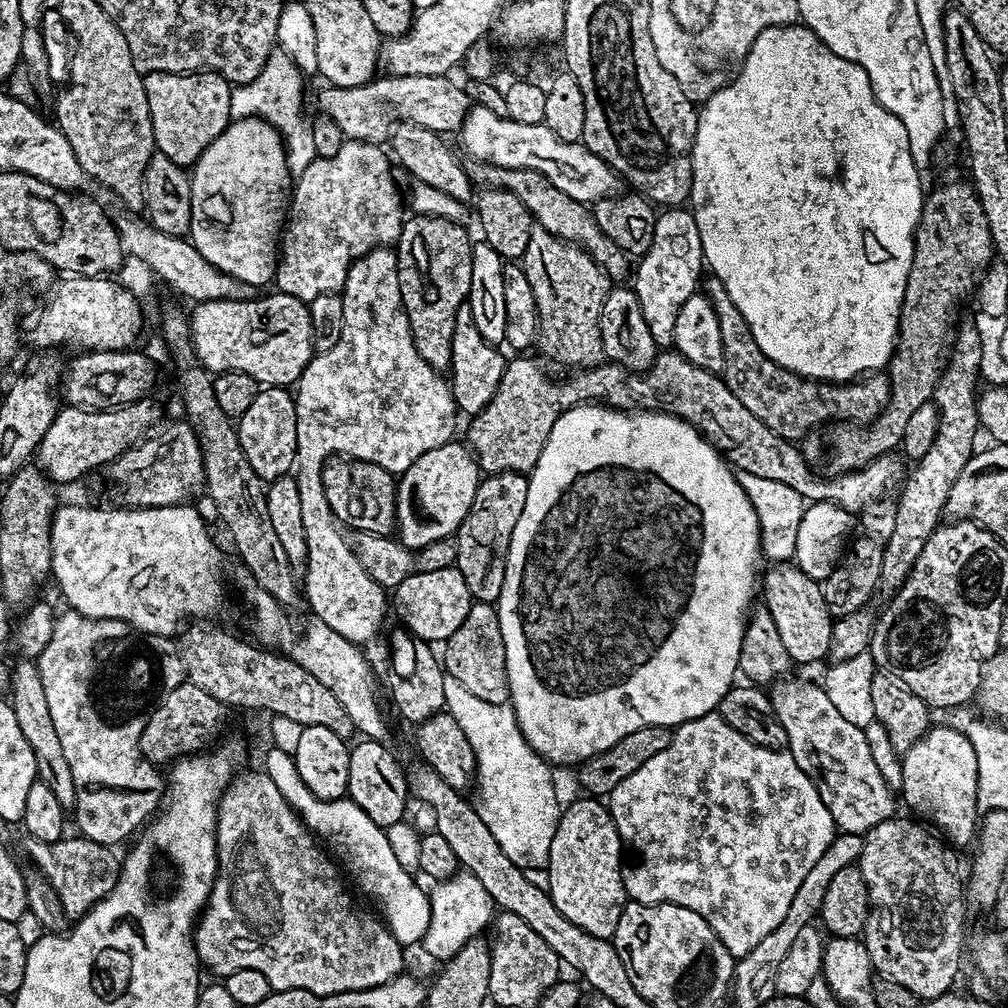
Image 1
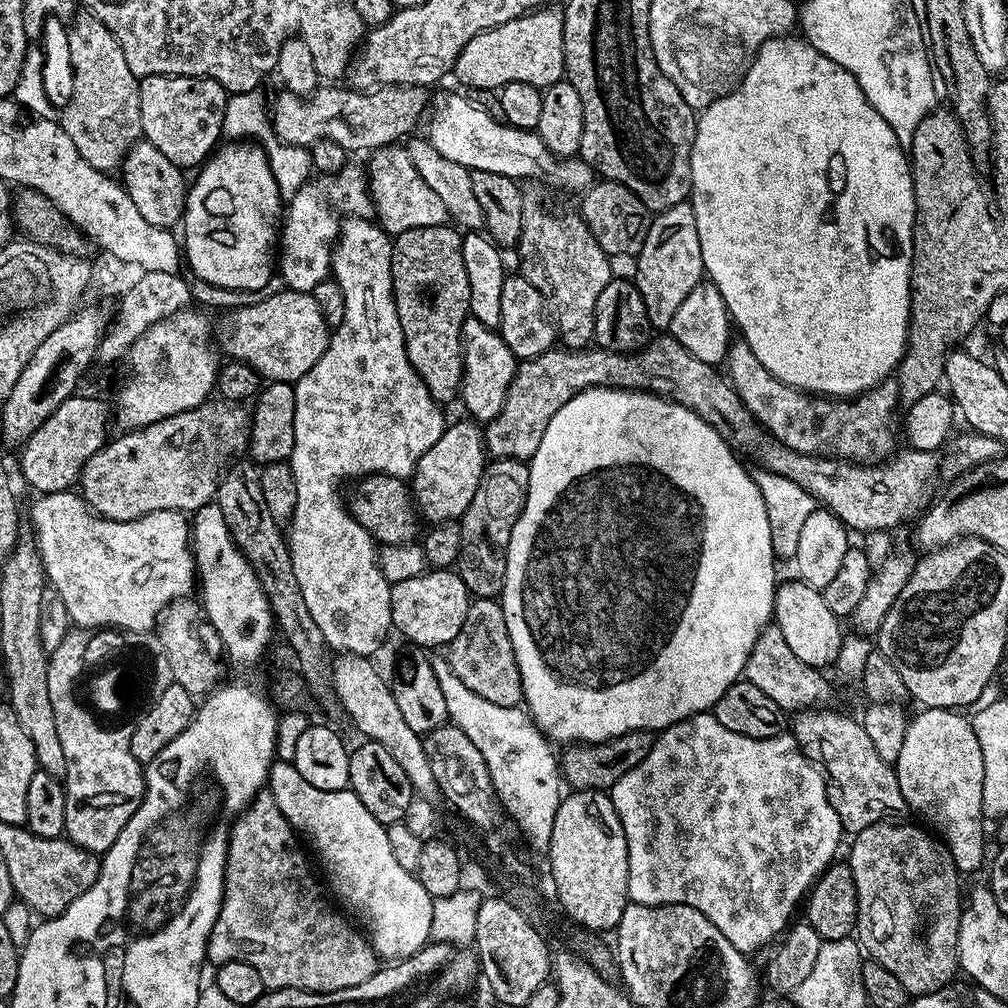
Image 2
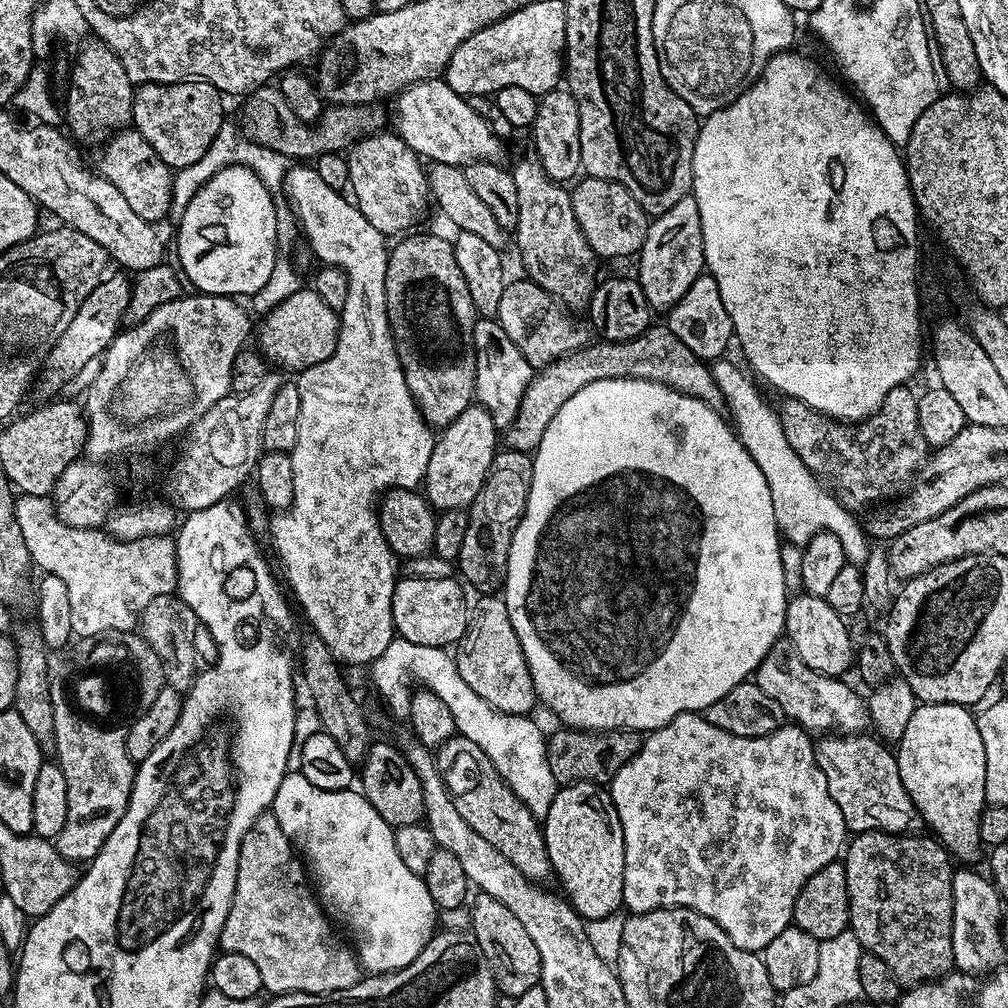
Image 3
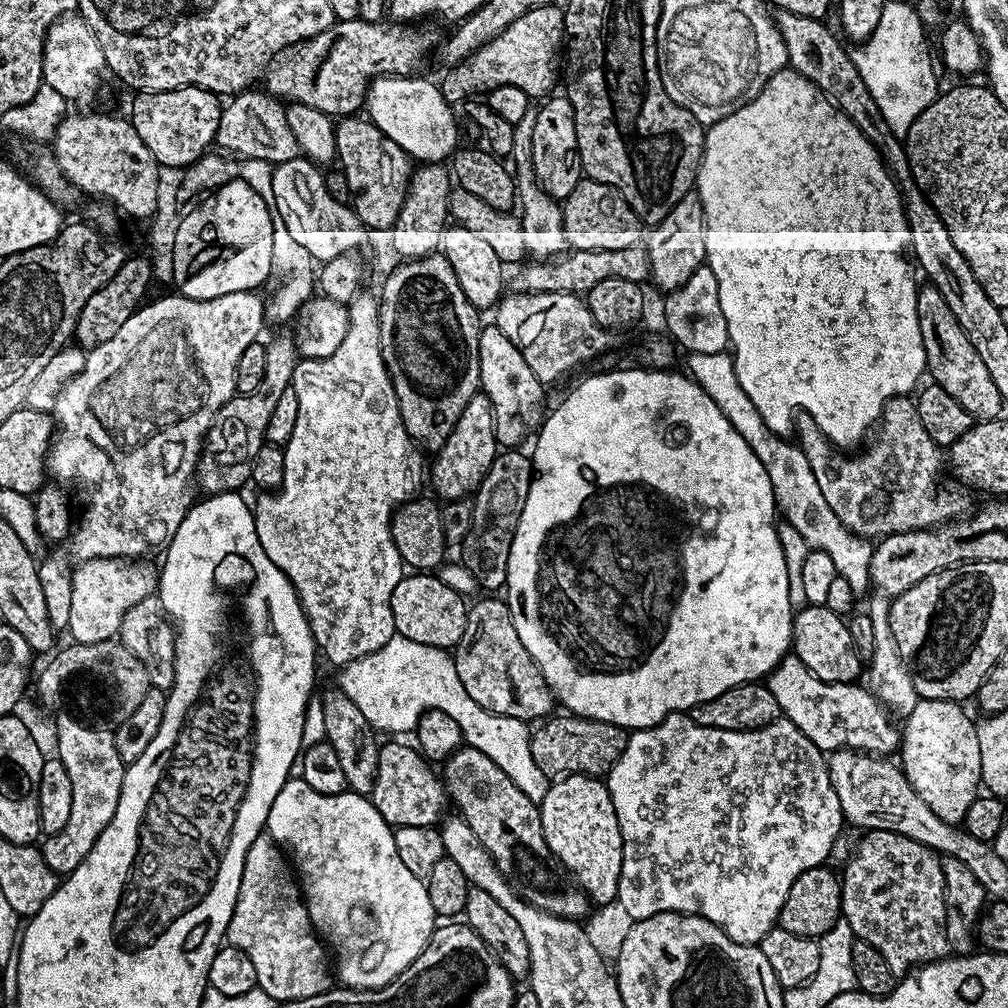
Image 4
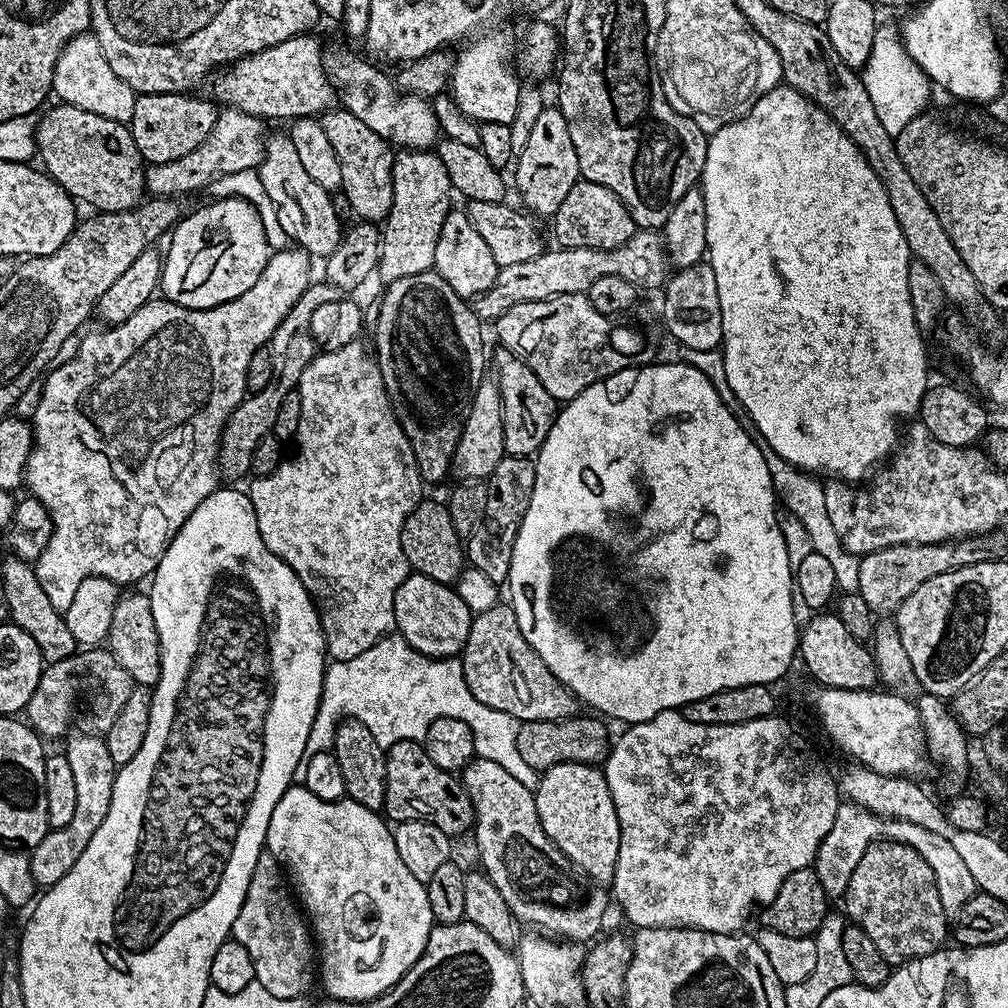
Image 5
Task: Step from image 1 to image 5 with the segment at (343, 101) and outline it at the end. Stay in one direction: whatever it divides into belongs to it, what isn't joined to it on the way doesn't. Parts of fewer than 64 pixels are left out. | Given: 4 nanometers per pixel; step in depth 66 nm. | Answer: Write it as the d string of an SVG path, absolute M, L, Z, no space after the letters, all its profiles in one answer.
M225 107L223 110L217 111L216 121L210 130L210 134L206 134L206 138L202 138L202 142L194 150L190 150L190 154L182 154L182 158L178 158L174 162L162 162L161 164L148 164L144 169L144 186L145 189L153 197L156 198L172 198L176 192L196 192L207 189L208 185L222 174L234 174L238 170L246 170L247 168L255 169L260 161L264 159L264 150L266 147L266 135L264 136L265 121L259 116L251 116L237 108Z

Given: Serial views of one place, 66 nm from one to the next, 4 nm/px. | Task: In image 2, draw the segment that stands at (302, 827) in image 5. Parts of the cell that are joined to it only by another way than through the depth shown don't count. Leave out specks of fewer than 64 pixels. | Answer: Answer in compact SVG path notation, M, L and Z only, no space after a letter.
M291 762L273 763L267 787L290 827L312 843L311 851L314 856L316 851L320 859L319 871L322 876L324 871L323 879L326 884L328 879L330 892L332 887L331 895L349 913L357 912L362 919L368 920L366 932L377 957L384 959L385 956L385 961L399 962L429 943L434 898L413 873L402 870L398 858L394 858L387 827L362 806L355 794L350 790L318 790L318 786L310 786L310 782L298 774Z

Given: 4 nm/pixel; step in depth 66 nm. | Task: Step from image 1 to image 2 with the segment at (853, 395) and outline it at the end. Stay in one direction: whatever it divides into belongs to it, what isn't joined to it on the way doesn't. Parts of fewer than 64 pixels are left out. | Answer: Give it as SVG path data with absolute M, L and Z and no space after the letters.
M743 338L733 339L728 345L726 376L732 387L736 389L736 393L742 398L745 408L755 417L767 435L798 454L835 458L841 462L853 464L879 464L889 459L897 451L896 420L898 424L898 412L896 416L896 407L901 407L902 404L899 379L883 380L877 388L862 392L855 398L829 398L804 392L800 388L795 388L774 378L774 374L770 374L770 370L766 370L766 366L762 366L762 362L758 362L758 358L754 358L750 346Z

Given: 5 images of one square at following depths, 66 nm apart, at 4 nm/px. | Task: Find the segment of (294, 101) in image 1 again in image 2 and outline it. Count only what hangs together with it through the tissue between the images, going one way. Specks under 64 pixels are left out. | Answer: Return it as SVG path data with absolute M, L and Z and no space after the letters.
M259 91L237 92L229 95L228 105L224 107L223 135L228 136L227 139L232 142L239 141L241 138L251 138L253 141L262 142L264 152L268 156L268 164L272 167L272 173L278 182L280 199L284 202L291 202L298 194L298 190L309 183L310 177L313 175L312 159L307 147L286 144L273 133L269 105L266 100L264 104L260 95Z

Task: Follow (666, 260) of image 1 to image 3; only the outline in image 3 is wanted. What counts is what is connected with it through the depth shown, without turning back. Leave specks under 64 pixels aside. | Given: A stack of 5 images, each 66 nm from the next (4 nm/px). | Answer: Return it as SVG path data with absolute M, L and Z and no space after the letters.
M686 195L670 210L655 217L648 225L644 245L640 247L638 279L646 294L646 302L657 313L667 313L690 290L694 278L705 271L704 243L702 242L702 218L698 214L698 202Z

